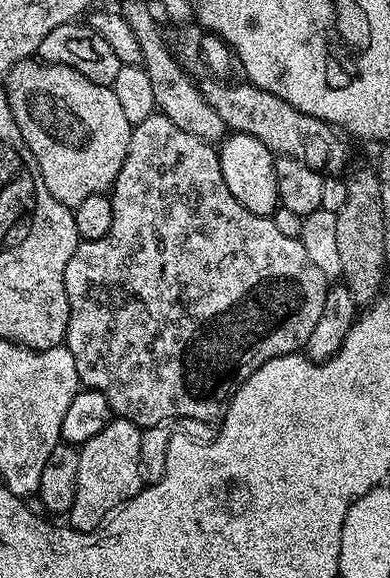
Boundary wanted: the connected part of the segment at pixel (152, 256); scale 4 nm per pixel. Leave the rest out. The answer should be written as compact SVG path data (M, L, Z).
M155 111L144 119L144 123L131 128L128 155L114 180L109 199L112 203L112 227L108 227L108 235L104 235L104 239L79 240L76 251L72 251L72 259L68 259L68 267L64 267L64 291L68 295L70 312L64 347L72 351L79 382L85 388L100 391L100 395L108 399L114 417L123 417L140 427L177 417L221 422L230 410L230 401L238 388L253 373L260 371L268 359L305 350L308 335L312 335L320 311L324 311L328 278L312 264L312 259L308 259L298 238L283 235L273 217L252 215L252 211L248 211L248 207L228 191L228 183L224 183L220 171L217 148L209 141L196 139L196 135L188 135L188 131L180 131L180 127L176 127L176 123L163 113Z

